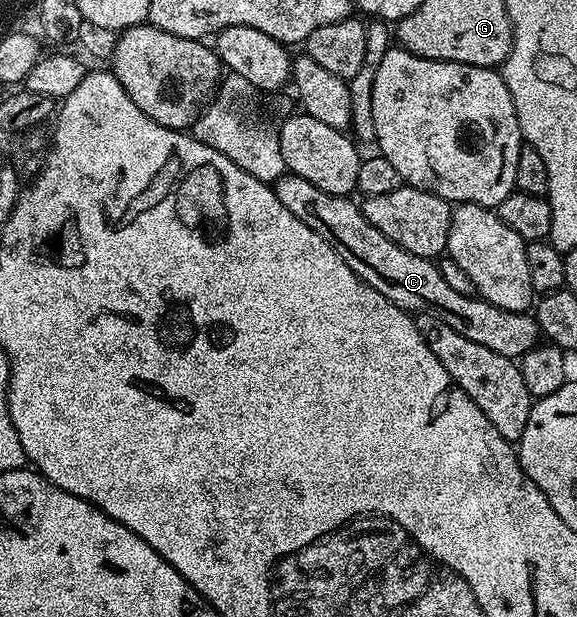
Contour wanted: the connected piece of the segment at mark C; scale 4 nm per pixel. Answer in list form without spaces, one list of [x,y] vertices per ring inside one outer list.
[[[287,172],[272,185],[276,199],[304,223],[304,227],[312,227],[348,267],[368,287],[380,291],[384,299],[391,301],[396,307],[406,310],[411,315],[429,315],[439,317],[452,331],[460,331],[464,339],[472,339],[472,343],[480,343],[480,347],[488,347],[488,351],[496,351],[496,355],[504,355],[511,359],[521,359],[528,351],[539,344],[538,324],[529,312],[513,313],[504,311],[492,303],[483,301],[475,295],[460,295],[460,291],[452,291],[448,283],[444,283],[444,275],[440,275],[437,264],[429,257],[412,255],[404,251],[392,239],[380,235],[368,219],[364,219],[359,202],[349,196],[328,195],[328,191],[320,191],[320,187],[312,187],[308,179],[300,179],[300,175]]]

